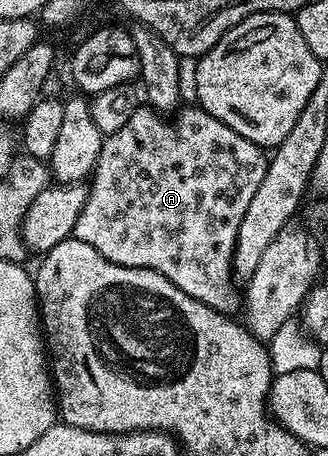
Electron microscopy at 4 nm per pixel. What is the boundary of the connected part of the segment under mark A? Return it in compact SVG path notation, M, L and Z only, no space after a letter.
M151 106L144 107L136 107L121 130L104 135L87 201L75 223L74 239L89 242L109 262L153 270L185 290L189 298L197 298L219 312L235 314L241 308L241 292L235 289L231 271L237 230L257 186L261 186L261 178L265 178L268 153L249 138L241 138L237 130L229 130L225 122L213 118L204 108L180 107L173 116L175 124L170 124L166 115Z

